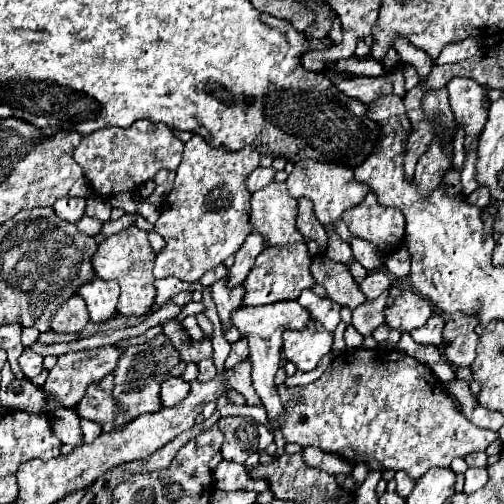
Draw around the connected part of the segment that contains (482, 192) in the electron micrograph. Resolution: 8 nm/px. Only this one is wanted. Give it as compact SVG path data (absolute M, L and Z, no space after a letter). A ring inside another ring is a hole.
M479 188L474 193L466 197L468 203L476 205L480 209L484 209L490 202L490 194L486 188Z

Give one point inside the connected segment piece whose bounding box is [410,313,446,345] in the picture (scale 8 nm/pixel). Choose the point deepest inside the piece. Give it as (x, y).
(431, 332)

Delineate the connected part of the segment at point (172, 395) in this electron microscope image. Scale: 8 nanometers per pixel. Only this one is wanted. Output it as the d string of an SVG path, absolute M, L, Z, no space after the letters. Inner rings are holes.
M170 377L162 381L160 399L164 407L174 407L188 395L188 391L190 391L190 383L186 383L182 377Z

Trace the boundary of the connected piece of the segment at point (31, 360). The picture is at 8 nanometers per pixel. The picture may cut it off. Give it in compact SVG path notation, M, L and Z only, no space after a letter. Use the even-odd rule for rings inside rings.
M26 347L24 353L20 355L20 367L22 367L22 373L28 379L32 379L32 377L36 377L36 375L42 373L42 369L44 369L44 357L36 355L30 347Z

